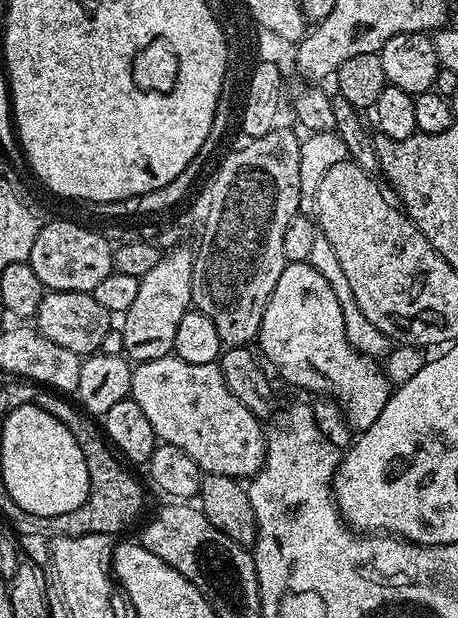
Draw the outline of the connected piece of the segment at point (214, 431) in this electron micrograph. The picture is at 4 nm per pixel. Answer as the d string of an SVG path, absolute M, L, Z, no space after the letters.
M172 353L157 361L136 363L131 368L129 398L141 405L149 425L153 425L156 440L177 445L177 449L185 449L185 453L189 453L189 457L197 461L204 473L247 481L263 468L263 459L267 456L264 424L252 411L245 409L245 405L241 405L241 401L237 401L233 393L229 393L229 385L225 385L225 377L218 362L193 365Z

